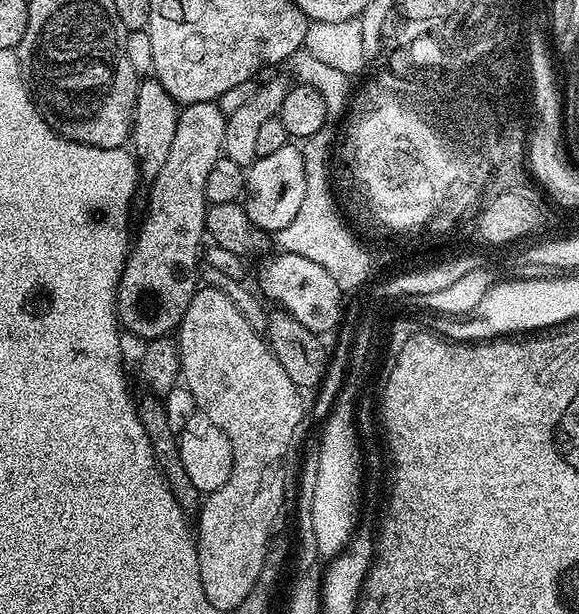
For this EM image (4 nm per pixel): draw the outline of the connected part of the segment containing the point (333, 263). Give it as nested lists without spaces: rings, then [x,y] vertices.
[[[315,132],[304,143],[305,179],[307,192],[303,196],[303,204],[299,208],[299,216],[287,224],[287,228],[276,231],[275,238],[282,251],[295,256],[303,256],[313,260],[330,275],[336,275],[342,286],[356,286],[365,278],[365,254],[357,250],[357,242],[349,242],[349,234],[341,230],[341,222],[337,222],[337,214],[333,214],[333,206],[329,206],[329,194],[325,194],[325,153],[329,143],[329,134]]]

